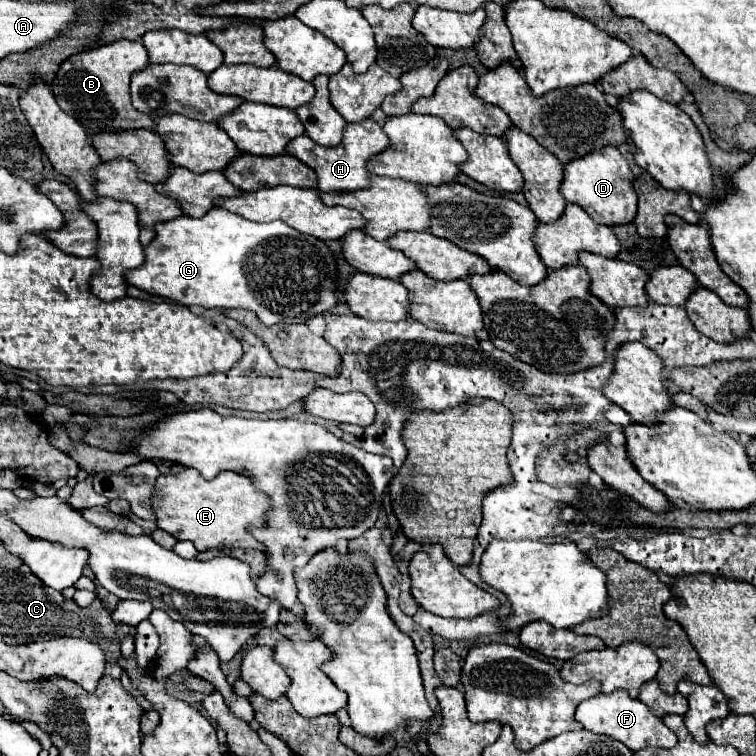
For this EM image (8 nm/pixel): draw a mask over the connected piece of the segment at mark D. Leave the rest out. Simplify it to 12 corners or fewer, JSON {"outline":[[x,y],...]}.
{"outline":[[616,147],[570,161],[560,193],[594,221],[636,217],[638,195]]}

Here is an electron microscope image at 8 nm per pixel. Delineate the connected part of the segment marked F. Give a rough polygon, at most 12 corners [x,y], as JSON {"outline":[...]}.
{"outline":[[624,689],[576,709],[584,729],[630,751],[674,747],[670,731]]}

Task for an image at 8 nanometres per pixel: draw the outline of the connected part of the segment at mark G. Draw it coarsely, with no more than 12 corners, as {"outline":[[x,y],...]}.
{"outline":[[222,207],[160,223],[130,285],[264,325],[330,311],[322,239]]}

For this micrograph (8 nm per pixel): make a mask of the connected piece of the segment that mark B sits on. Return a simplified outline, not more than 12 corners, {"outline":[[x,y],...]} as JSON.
{"outline":[[142,41],[72,55],[52,93],[88,133],[154,129],[130,101]]}

